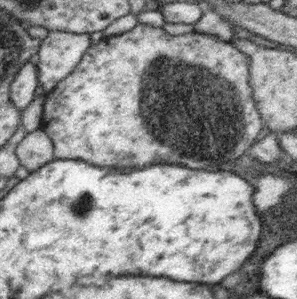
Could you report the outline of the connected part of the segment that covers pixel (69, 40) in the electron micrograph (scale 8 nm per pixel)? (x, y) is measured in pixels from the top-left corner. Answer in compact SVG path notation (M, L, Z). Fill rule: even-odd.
M50 31L37 56L40 80L47 95L78 70L93 46L91 34Z

